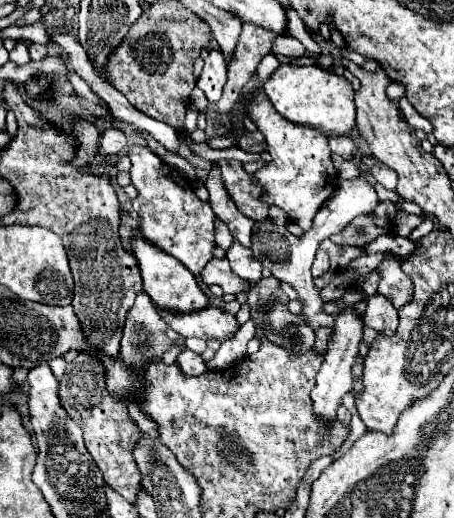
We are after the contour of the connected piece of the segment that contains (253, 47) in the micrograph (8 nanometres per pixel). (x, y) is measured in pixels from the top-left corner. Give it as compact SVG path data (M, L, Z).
M244 25L240 33L240 41L236 45L234 61L228 67L228 81L224 85L222 99L216 103L216 113L228 115L234 107L234 103L240 97L240 91L244 85L252 79L252 73L256 71L256 65L264 55L270 53L274 33L266 33L260 27Z

